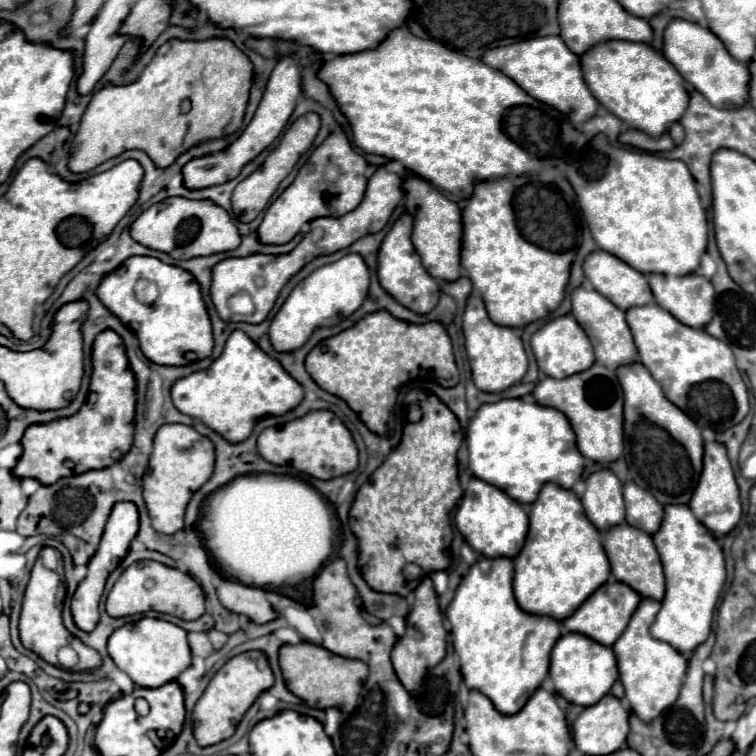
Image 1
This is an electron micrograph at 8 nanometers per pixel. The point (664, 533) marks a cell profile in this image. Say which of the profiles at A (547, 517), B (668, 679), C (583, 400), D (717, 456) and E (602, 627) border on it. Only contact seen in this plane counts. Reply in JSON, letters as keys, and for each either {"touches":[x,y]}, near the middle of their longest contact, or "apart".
{"A":"apart","B":{"touches":[661,639]},"C":"apart","D":{"touches":[701,523]},"E":"apart"}

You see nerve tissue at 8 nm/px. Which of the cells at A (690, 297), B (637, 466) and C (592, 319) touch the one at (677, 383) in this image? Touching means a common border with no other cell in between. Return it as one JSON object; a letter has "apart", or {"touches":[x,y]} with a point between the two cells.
{"A":{"touches":[676,317]},"B":{"touches":[665,395]},"C":{"touches":[631,334]}}

